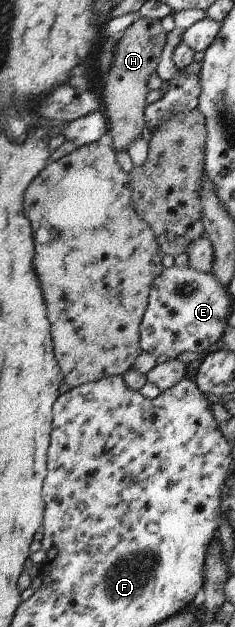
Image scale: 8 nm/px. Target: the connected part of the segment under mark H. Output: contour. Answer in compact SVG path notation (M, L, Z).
M141 17L121 34L122 38L113 46L113 60L104 76L104 108L109 122L109 131L113 147L118 151L127 151L129 145L142 139L145 125L146 98L149 93L149 77L156 72L159 61L167 44L167 33L158 20Z

